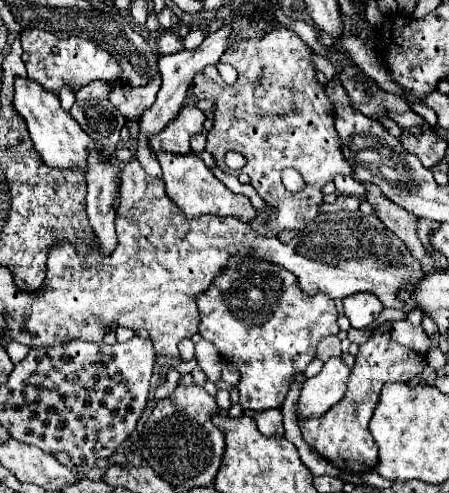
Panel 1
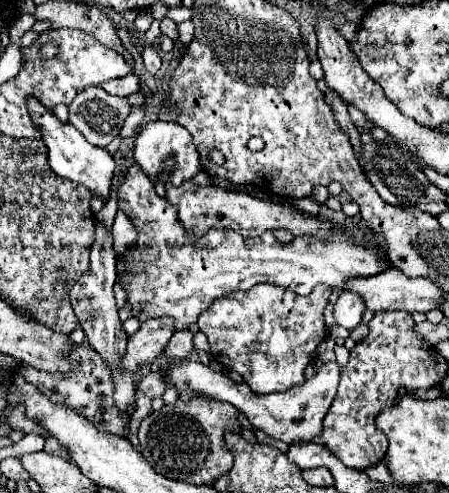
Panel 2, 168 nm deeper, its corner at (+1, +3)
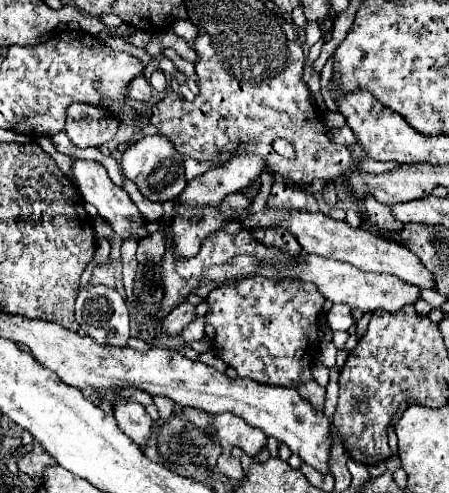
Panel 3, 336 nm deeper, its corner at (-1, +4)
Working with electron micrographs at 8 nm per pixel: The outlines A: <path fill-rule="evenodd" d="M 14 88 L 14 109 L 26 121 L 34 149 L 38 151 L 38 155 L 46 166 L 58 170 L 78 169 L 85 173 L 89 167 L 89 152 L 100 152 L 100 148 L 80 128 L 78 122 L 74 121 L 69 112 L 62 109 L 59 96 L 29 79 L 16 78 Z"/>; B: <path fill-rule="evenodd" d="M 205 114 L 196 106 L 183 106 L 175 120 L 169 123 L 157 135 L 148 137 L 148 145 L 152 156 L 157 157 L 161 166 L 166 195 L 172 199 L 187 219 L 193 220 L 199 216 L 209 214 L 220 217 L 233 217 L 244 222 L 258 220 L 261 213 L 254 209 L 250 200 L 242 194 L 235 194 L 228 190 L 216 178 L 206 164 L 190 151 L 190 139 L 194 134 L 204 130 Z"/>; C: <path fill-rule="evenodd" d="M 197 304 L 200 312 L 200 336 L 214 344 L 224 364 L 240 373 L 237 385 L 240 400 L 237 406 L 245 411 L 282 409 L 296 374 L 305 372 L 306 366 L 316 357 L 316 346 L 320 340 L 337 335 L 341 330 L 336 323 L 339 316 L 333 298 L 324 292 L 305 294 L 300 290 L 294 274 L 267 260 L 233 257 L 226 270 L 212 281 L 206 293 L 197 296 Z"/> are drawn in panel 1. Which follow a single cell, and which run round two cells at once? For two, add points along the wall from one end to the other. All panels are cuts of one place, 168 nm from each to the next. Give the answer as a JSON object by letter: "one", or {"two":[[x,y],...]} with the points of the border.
{"A":"one","B":{"two":[[191,153],[182,155],[161,151],[157,156]]},"C":"one"}

